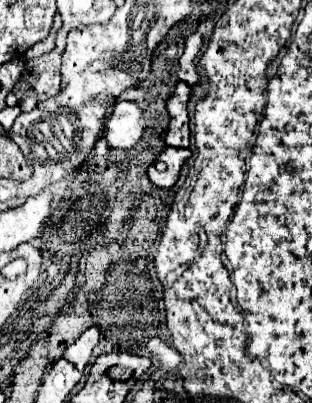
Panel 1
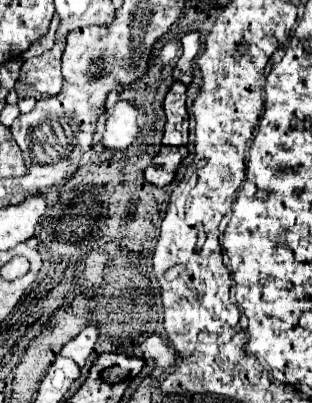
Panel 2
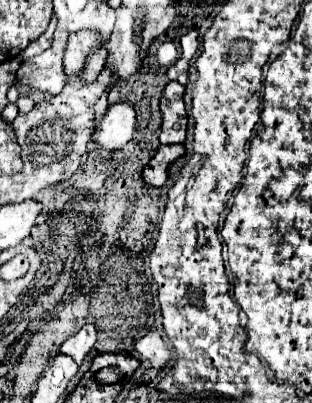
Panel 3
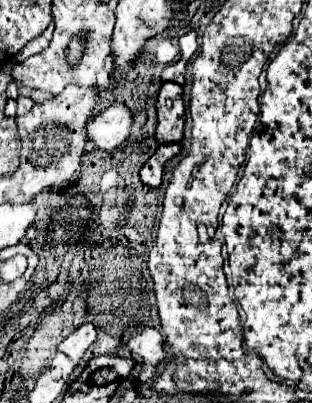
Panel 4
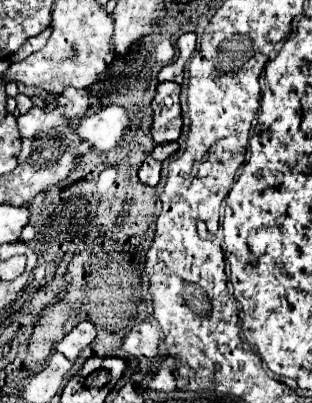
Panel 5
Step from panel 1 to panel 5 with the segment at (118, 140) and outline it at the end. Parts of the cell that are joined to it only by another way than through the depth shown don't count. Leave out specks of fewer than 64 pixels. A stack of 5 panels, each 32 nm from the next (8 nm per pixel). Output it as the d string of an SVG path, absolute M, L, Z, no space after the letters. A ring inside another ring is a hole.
M112 104L92 116L86 116L86 120L82 120L76 130L78 136L84 142L90 142L92 148L110 150L122 138L126 126L128 126L126 112L120 106Z

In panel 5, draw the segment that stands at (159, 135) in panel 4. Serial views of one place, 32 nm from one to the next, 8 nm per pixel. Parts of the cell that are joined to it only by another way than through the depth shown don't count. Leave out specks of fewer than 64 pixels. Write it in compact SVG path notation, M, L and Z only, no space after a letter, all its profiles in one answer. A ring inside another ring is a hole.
M162 82L156 88L152 98L152 126L150 134L156 144L174 142L180 136L182 118L180 118L180 84L176 82Z

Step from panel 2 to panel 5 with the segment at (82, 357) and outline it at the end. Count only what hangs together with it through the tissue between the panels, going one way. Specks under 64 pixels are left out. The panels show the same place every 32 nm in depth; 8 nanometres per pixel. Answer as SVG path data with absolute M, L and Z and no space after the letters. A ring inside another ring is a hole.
M84 320L80 324L76 324L58 344L56 344L56 350L62 352L70 362L74 362L80 354L82 348L86 348L96 336L96 328L90 320Z

